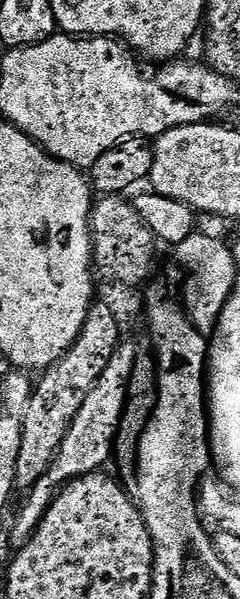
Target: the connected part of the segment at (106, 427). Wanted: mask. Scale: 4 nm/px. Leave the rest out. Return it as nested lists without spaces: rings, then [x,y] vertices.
[[[121,345],[113,353],[103,367],[102,373],[96,380],[88,394],[84,406],[80,409],[64,443],[60,453],[54,462],[48,467],[46,473],[39,479],[41,481],[32,490],[28,503],[20,510],[20,519],[16,522],[16,534],[23,540],[31,539],[32,535],[40,529],[44,517],[48,515],[49,508],[56,502],[57,496],[64,487],[71,485],[77,478],[86,478],[90,474],[103,471],[104,465],[114,458],[114,443],[120,434],[120,425],[126,413],[126,405],[132,385],[132,372],[136,367],[135,345]]]

